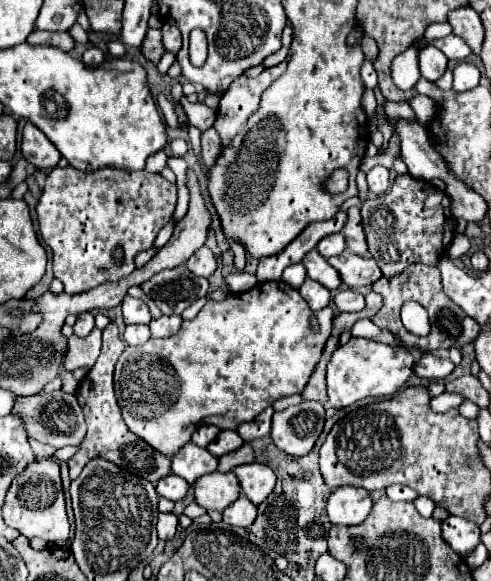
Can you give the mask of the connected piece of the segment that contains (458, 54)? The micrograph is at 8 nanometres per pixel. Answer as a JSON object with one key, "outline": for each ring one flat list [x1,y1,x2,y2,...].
{"outline":[[449,34,445,38,439,38,439,40,433,40,433,42,427,42,427,40,419,42,419,46,427,46,427,44,435,44,435,48,439,48,449,60,457,60,457,62,465,60,471,54,471,48,467,46,467,42,463,42,455,34]]}

